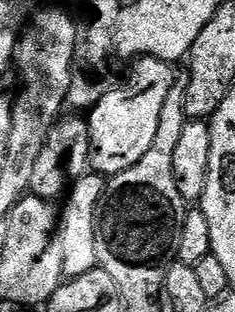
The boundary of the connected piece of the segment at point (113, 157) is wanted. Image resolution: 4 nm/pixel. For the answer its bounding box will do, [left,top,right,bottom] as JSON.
[90,57,176,177]

